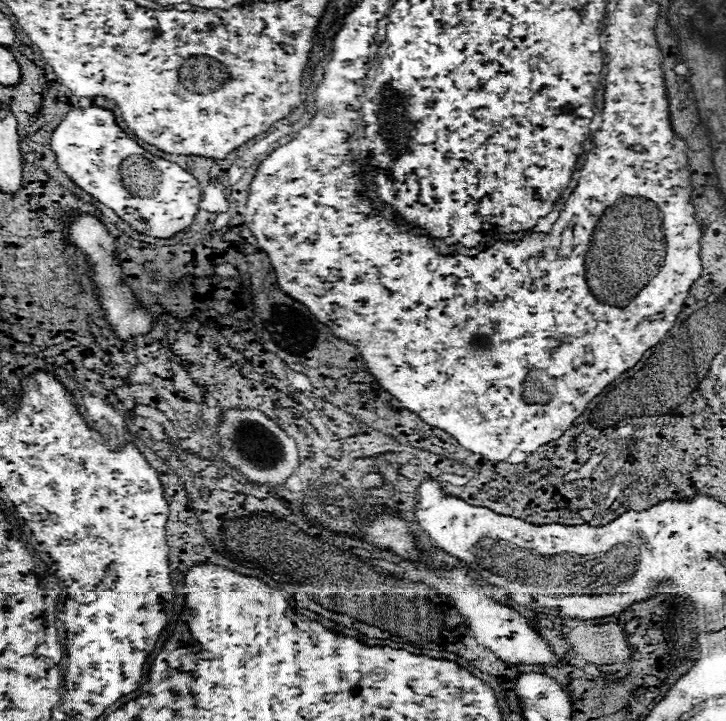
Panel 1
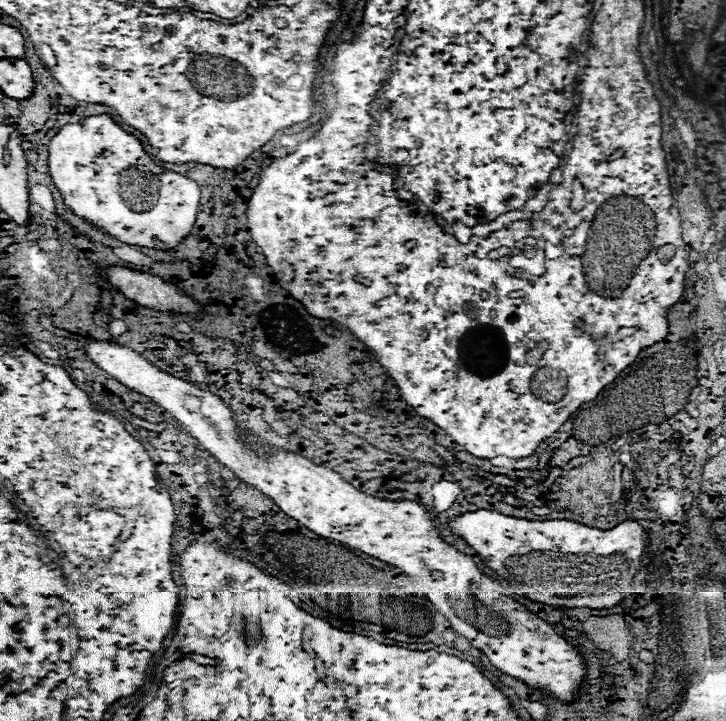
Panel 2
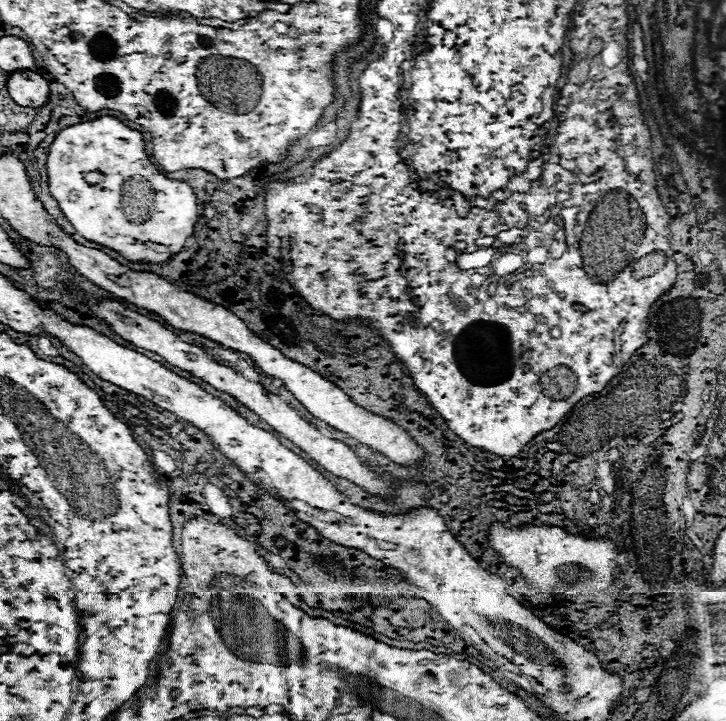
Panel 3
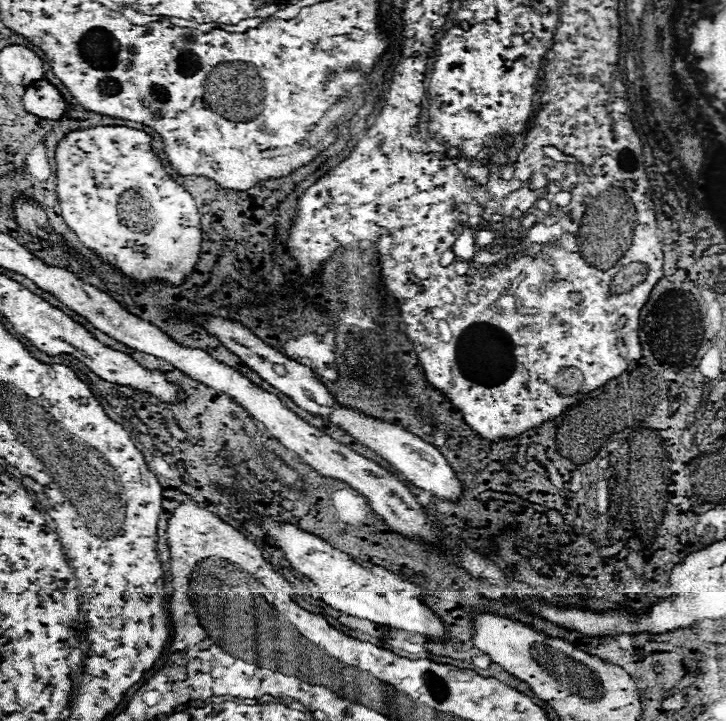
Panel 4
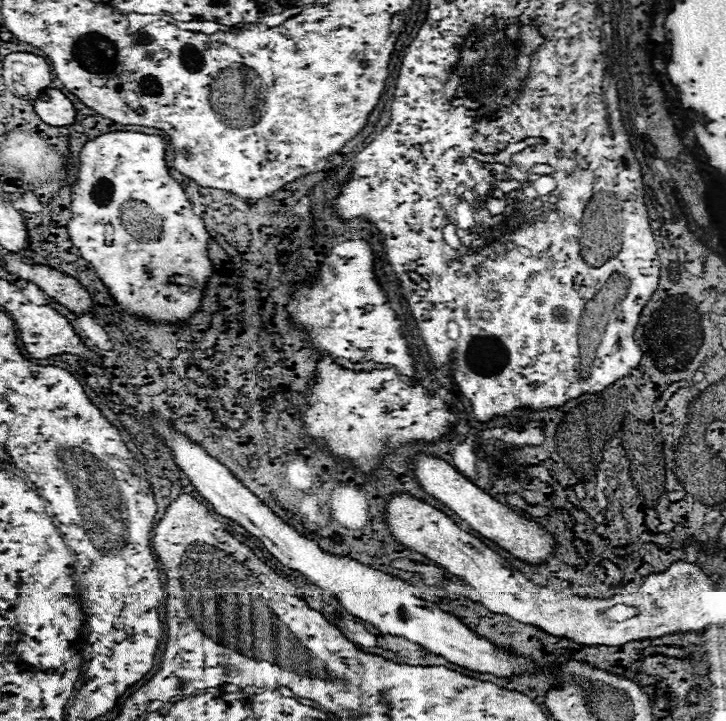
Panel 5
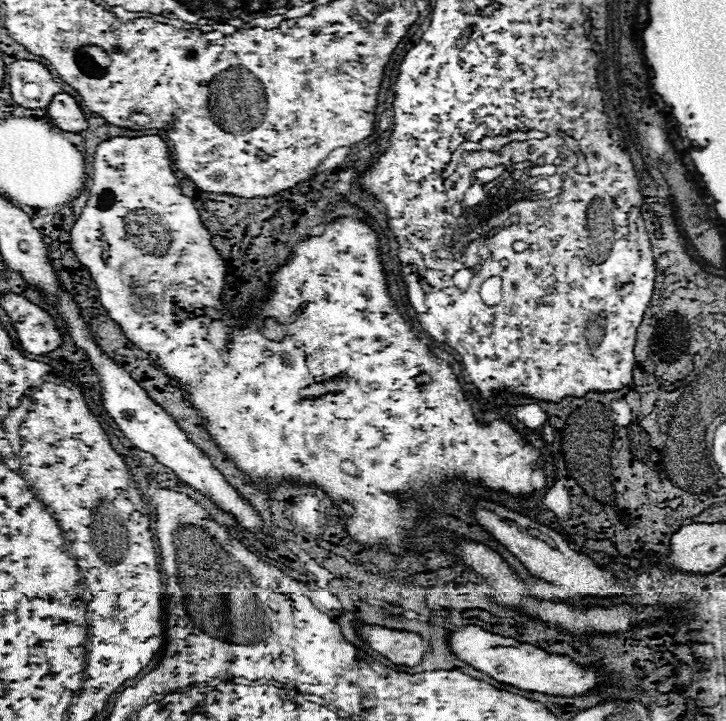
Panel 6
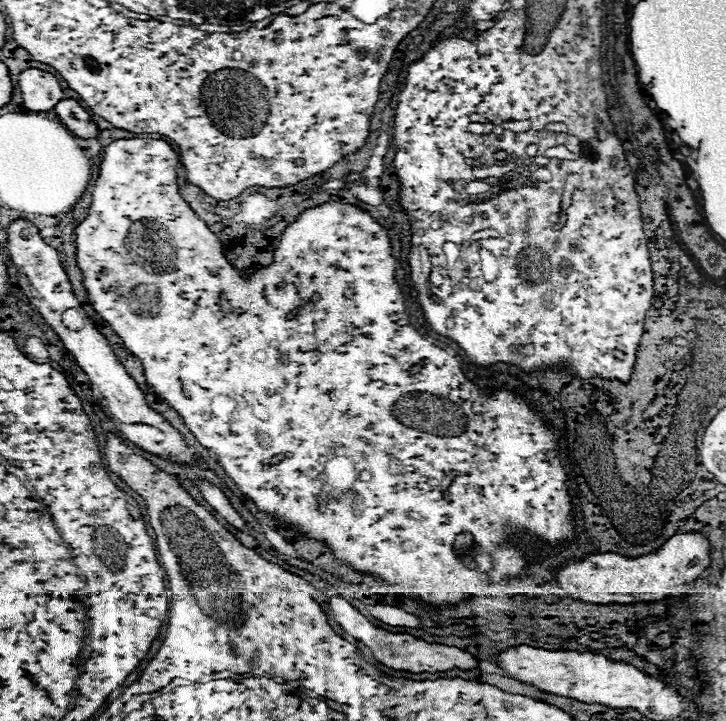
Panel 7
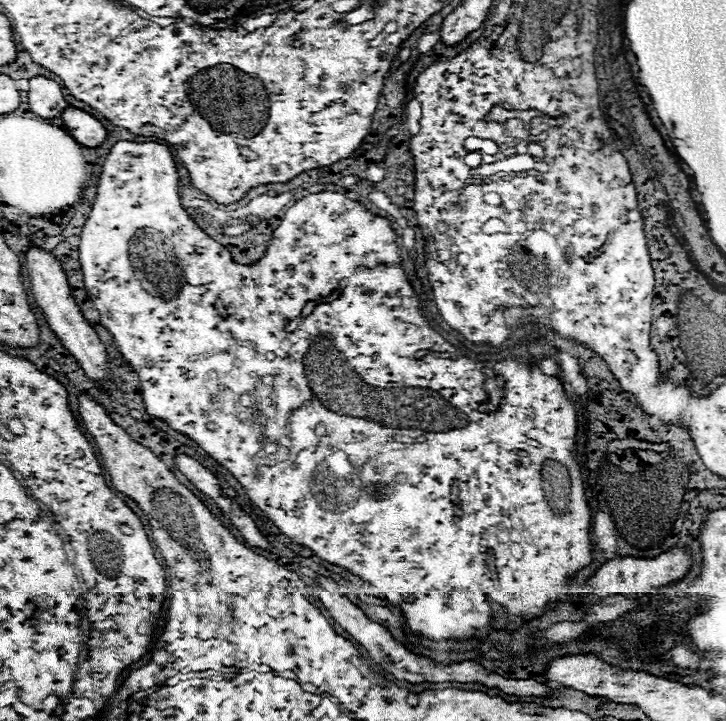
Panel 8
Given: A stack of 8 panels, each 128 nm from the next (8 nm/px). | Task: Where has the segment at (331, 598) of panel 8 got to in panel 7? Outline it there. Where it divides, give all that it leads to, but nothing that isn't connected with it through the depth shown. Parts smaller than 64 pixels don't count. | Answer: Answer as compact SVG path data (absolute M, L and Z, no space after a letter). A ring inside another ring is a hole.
M332 598L330 602L332 606L332 616L336 622L342 622L344 630L354 636L356 640L364 642L374 658L378 662L382 662L384 666L388 668L394 668L394 670L404 670L404 672L412 672L412 674L418 674L418 672L446 672L446 670L452 670L452 668L460 668L460 670L470 670L470 668L476 668L478 662L474 660L472 654L468 652L462 652L454 646L442 646L442 644L430 644L422 638L416 638L412 634L394 634L394 632L388 632L384 628L378 628L378 626L372 626L360 612L356 612L348 602L340 600L340 598ZM342 616L342 618L340 618ZM360 616L360 618L356 618ZM352 622L352 628L346 628L348 624Z

